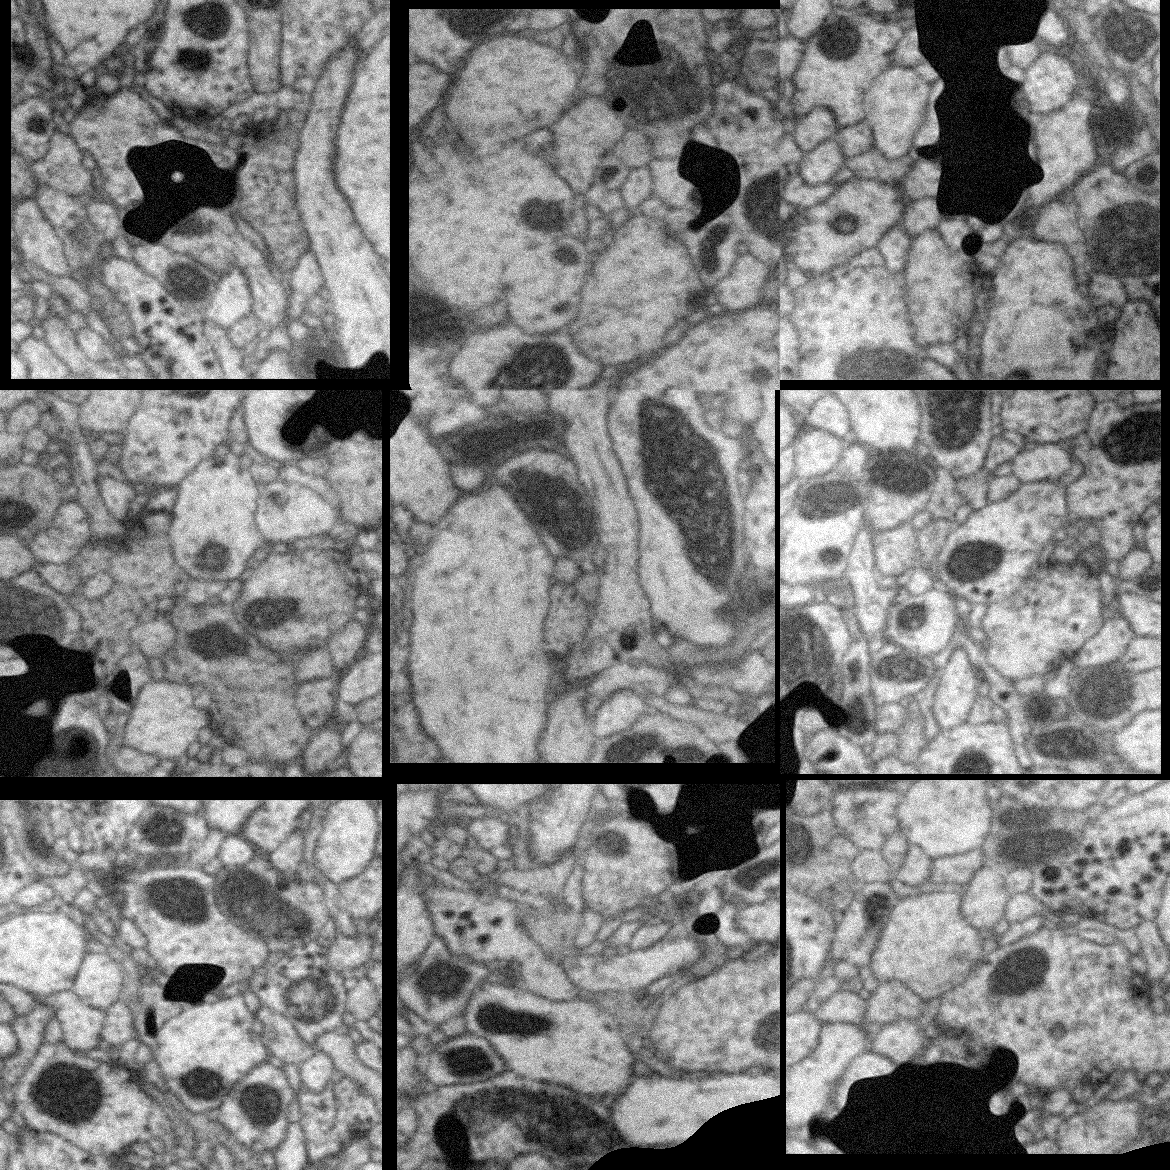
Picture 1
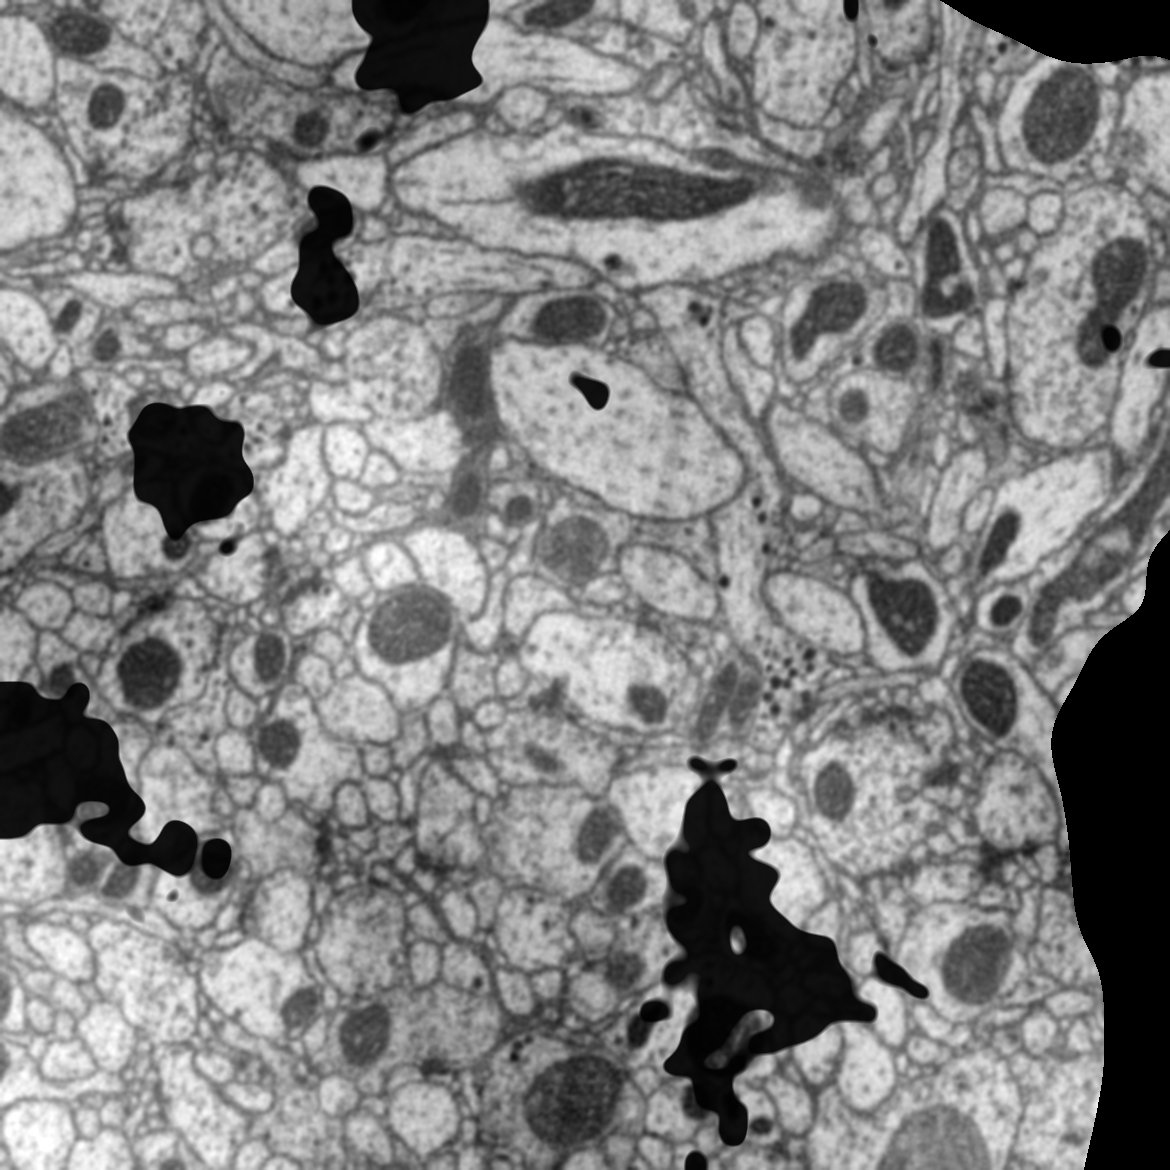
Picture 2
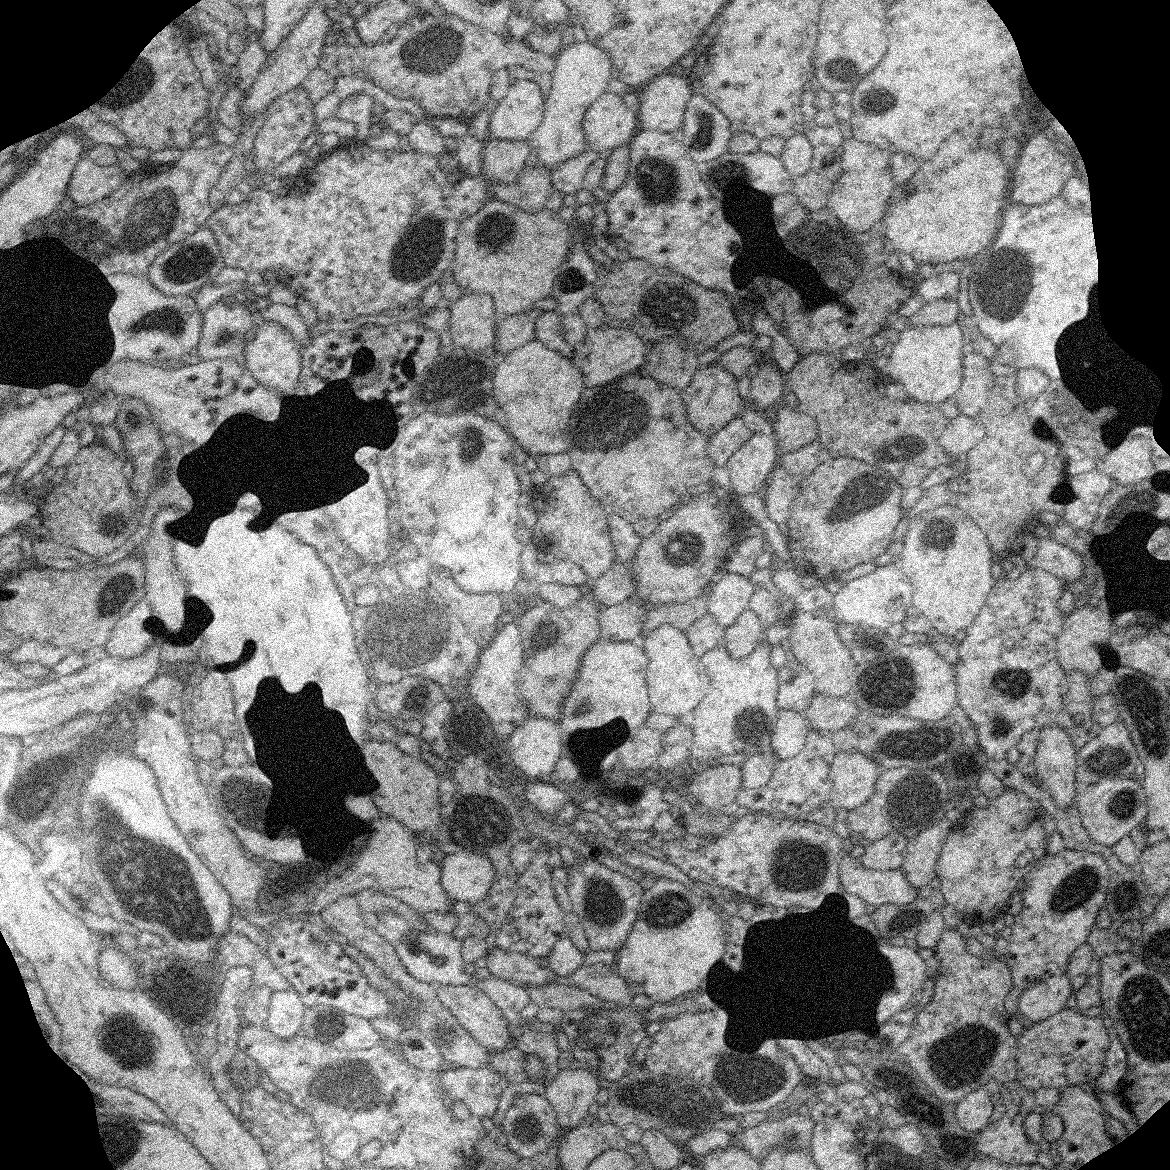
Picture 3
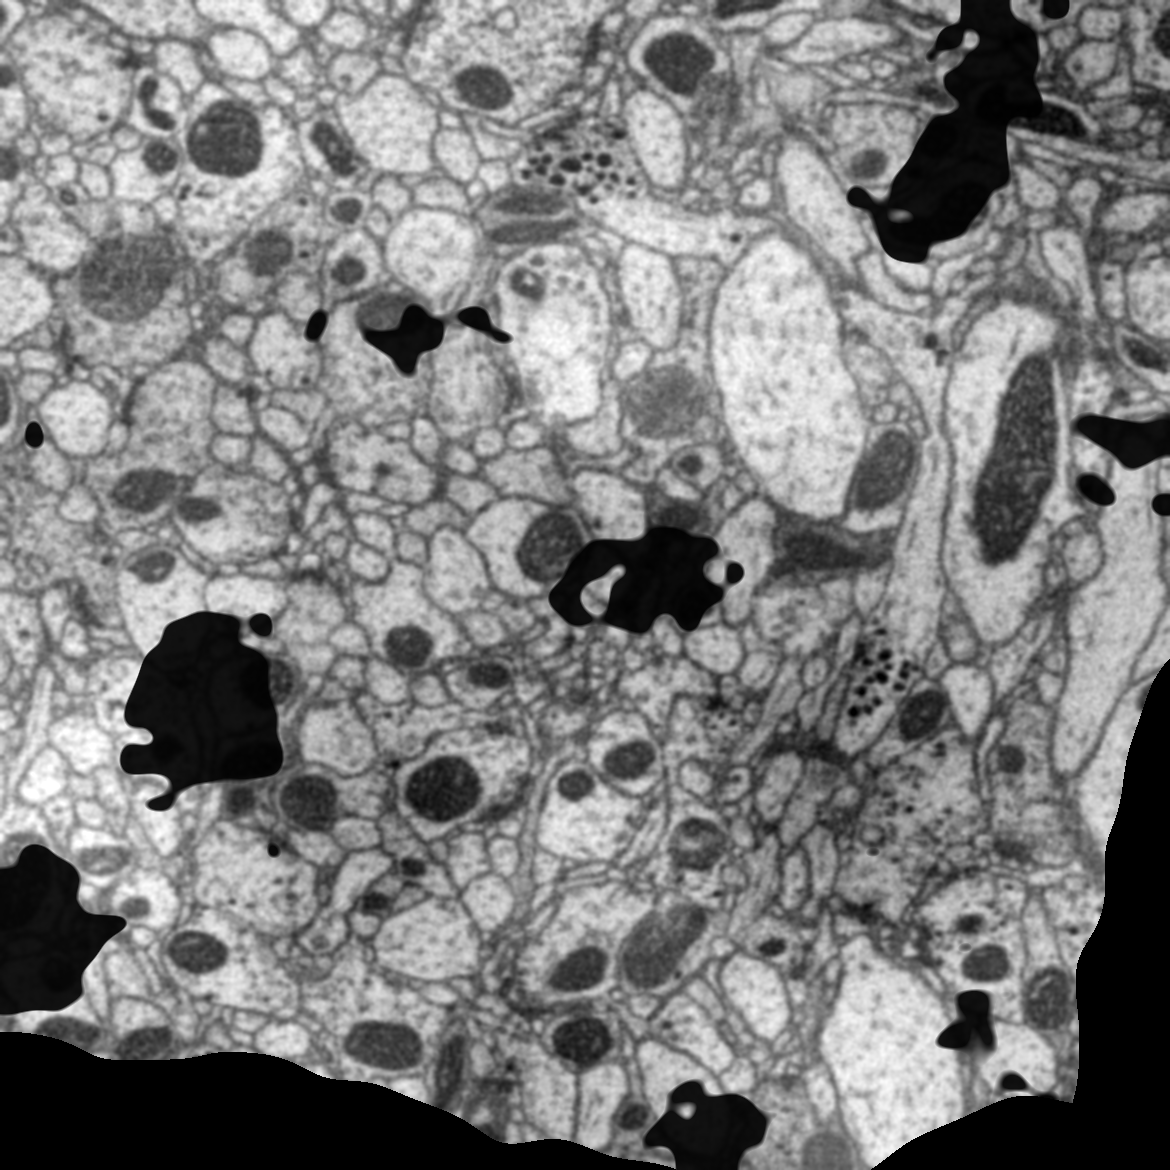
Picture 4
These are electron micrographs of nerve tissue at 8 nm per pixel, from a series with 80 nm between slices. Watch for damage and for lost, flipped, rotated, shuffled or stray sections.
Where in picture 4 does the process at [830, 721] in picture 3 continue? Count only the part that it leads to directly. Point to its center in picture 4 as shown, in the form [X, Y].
[351, 670]

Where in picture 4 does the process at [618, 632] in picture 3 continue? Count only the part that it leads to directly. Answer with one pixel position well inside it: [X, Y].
[471, 494]

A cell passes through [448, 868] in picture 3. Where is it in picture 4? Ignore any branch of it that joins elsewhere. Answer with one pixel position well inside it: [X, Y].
[715, 647]

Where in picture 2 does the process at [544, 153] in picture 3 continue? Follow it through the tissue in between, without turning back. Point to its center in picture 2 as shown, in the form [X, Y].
[866, 1076]

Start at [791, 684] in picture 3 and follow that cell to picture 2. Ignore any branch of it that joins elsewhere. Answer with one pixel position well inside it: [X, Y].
[270, 802]

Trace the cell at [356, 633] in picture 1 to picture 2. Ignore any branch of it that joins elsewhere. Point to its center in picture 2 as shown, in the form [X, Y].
[422, 918]

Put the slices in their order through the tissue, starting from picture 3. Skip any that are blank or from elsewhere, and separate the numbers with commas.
3, 1, 4, 2

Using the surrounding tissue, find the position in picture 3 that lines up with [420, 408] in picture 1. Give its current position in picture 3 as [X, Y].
[422, 851]

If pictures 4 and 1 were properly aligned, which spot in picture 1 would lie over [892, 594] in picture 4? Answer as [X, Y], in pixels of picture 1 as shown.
[544, 396]

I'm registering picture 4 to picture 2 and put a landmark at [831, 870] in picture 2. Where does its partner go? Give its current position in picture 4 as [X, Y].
[410, 75]

